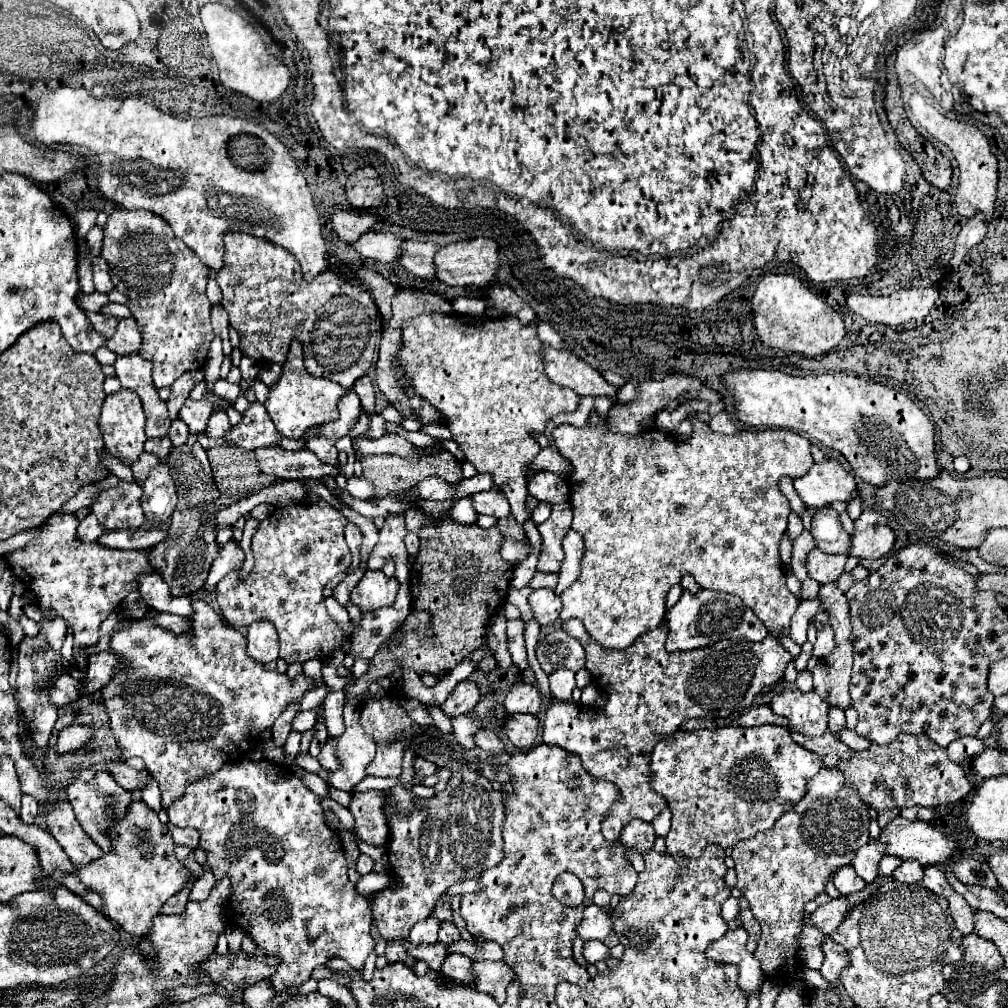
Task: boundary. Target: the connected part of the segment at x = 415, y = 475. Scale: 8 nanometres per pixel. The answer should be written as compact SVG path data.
M444 450L436 456L410 456L410 458L398 458L398 456L390 456L390 454L364 456L360 462L364 468L366 480L370 480L374 484L376 498L384 498L388 494L406 494L408 488L416 486L420 480L430 478L430 476L438 476L442 480L448 480L450 484L456 484L462 480L462 464L448 450Z

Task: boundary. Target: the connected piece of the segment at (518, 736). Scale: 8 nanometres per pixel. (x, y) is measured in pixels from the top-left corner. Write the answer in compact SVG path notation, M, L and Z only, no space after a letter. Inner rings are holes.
M514 714L506 718L504 724L506 736L510 738L510 742L520 748L520 750L528 750L534 746L536 742L536 734L538 734L538 718L532 714Z

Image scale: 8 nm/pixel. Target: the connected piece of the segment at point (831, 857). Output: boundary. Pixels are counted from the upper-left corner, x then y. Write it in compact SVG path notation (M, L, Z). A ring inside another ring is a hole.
M822 768L808 782L808 792L804 800L796 804L796 810L786 812L772 830L764 834L760 832L748 840L740 840L734 846L732 858L736 862L736 876L738 876L736 886L744 894L744 898L748 898L750 910L762 928L754 956L760 960L762 970L768 978L784 984L800 972L802 966L796 952L798 952L798 936L802 932L800 924L804 916L802 908L808 900L814 900L818 894L822 894L826 890L826 882L830 880L832 872L850 864L852 858L856 856L856 850L868 842L868 824L870 824L868 806L860 800L856 788L846 782L844 774L838 768Z

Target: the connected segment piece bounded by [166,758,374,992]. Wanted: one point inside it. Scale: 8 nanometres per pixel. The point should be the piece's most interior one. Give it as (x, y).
(261, 826)

